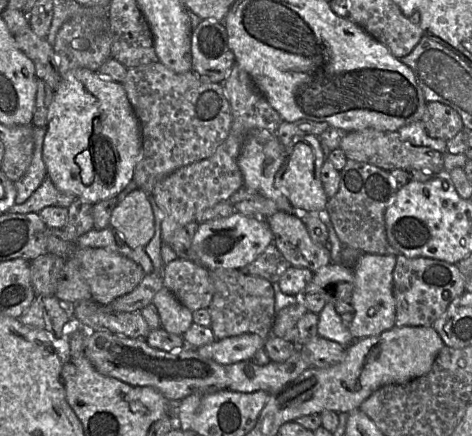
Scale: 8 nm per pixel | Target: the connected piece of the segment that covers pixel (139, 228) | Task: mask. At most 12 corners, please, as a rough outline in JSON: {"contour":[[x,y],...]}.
{"contour":[[138,187],[113,210],[110,226],[132,249],[154,235],[149,195]]}

